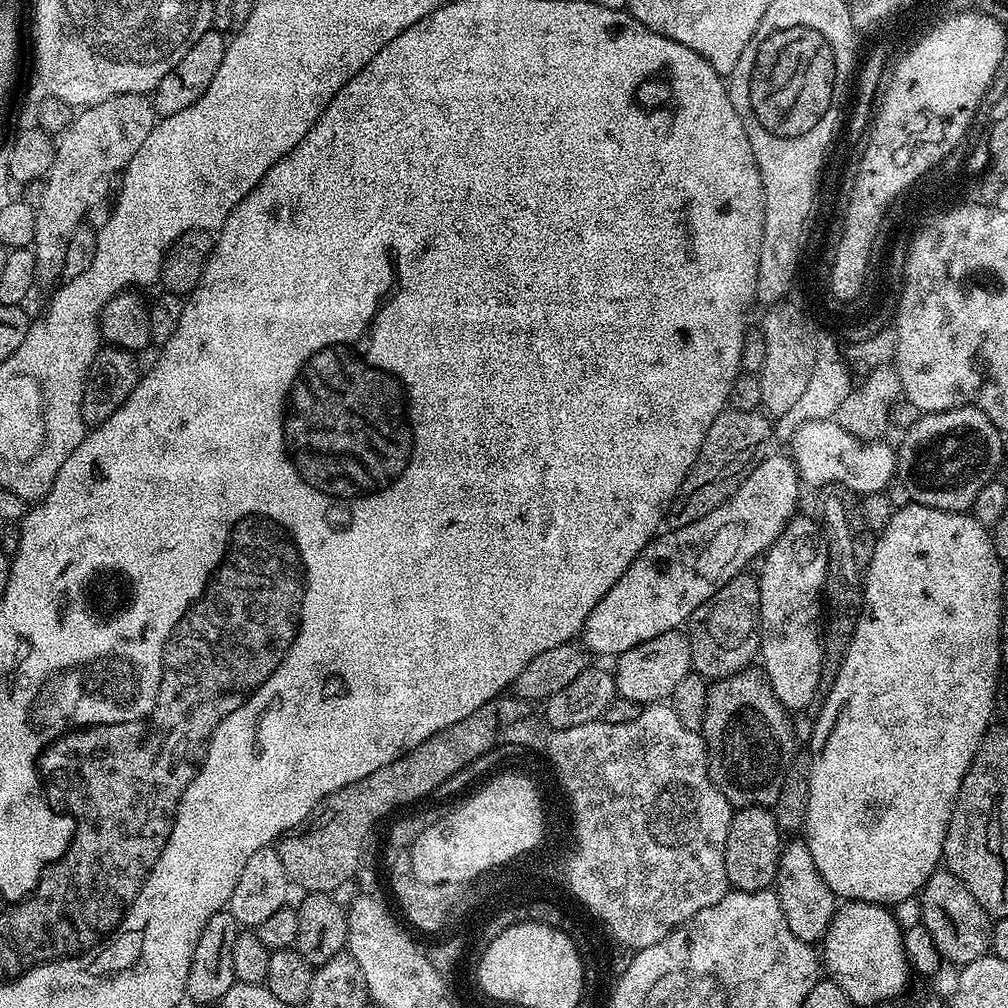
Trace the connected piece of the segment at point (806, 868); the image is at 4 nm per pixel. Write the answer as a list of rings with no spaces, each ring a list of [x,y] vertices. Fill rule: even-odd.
[[[792,839],[796,840],[790,841],[789,844],[787,841],[781,847],[774,891],[792,933],[802,938],[802,942],[815,945],[823,941],[832,924],[838,907],[838,898],[830,890],[830,886],[826,886],[822,874],[818,874],[818,866],[814,866],[814,857],[810,855],[808,845],[803,839]]]

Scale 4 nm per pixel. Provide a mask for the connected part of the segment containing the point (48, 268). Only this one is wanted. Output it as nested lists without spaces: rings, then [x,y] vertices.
[[[131,92],[77,111],[70,126],[59,133],[54,166],[44,180],[42,198],[35,205],[36,221],[31,250],[36,256],[37,281],[61,279],[62,262],[66,262],[66,246],[74,230],[85,223],[84,215],[92,204],[96,184],[115,172],[116,175],[123,173],[130,158],[134,158],[134,154],[138,154],[146,142],[146,134],[150,134],[157,119],[151,99],[147,95]]]

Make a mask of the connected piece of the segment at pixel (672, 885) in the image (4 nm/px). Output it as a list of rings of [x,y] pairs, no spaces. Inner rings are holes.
[[[661,702],[649,704],[634,718],[634,722],[622,722],[611,724],[603,718],[594,722],[586,722],[586,726],[570,726],[558,728],[547,733],[548,736],[548,760],[572,803],[572,816],[570,823],[577,827],[579,835],[579,849],[572,860],[571,875],[572,885],[583,897],[587,904],[603,916],[608,924],[615,928],[616,935],[621,942],[626,942],[631,950],[639,950],[646,946],[654,946],[662,938],[666,938],[681,924],[692,920],[698,910],[706,910],[706,906],[714,906],[730,890],[726,878],[726,834],[730,834],[730,822],[732,821],[732,803],[721,794],[714,786],[714,782],[708,773],[708,746],[700,732],[686,730],[678,714],[674,714],[671,703]]]

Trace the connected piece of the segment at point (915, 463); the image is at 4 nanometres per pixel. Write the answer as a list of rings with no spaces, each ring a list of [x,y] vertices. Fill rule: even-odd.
[[[955,408],[945,412],[925,412],[908,428],[904,441],[898,444],[896,471],[899,483],[908,494],[909,501],[922,506],[937,508],[943,512],[967,513],[976,503],[976,495],[1001,471],[1000,459],[1004,456],[1004,444],[1000,429],[977,408]]]

